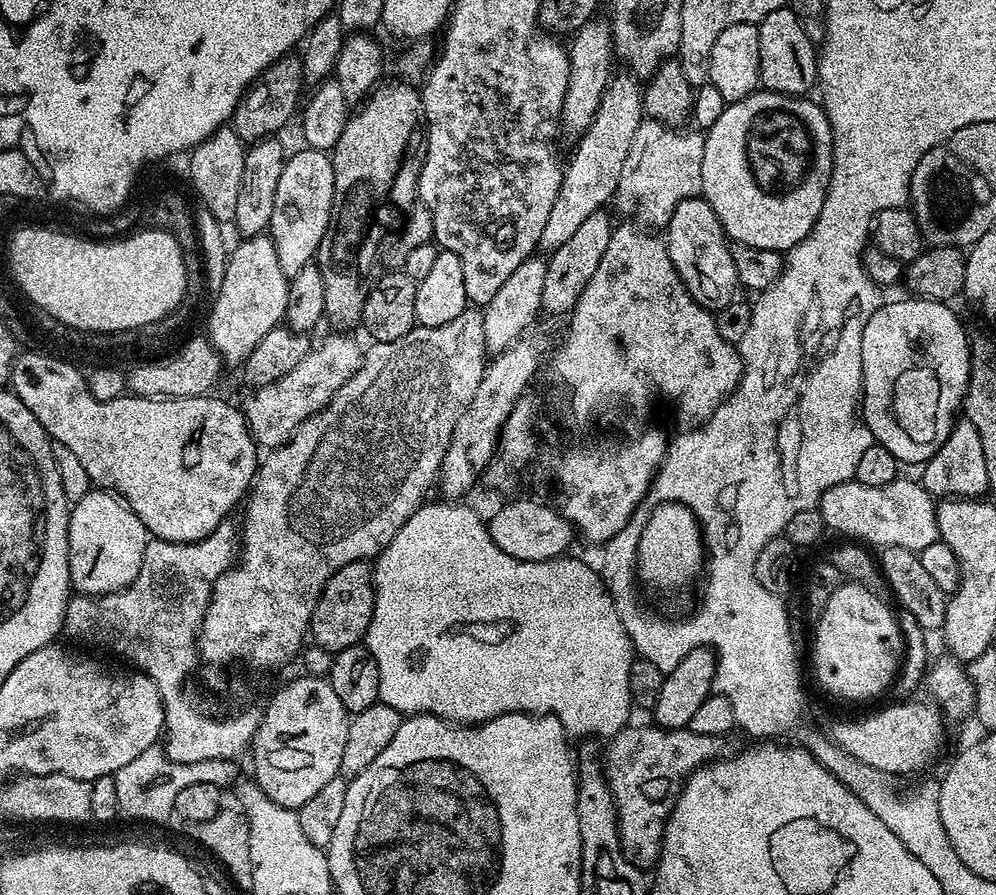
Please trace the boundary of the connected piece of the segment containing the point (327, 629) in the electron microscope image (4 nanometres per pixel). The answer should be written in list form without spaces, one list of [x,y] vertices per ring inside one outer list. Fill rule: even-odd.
[[[359,560],[350,562],[350,566],[342,566],[342,570],[332,575],[330,582],[326,582],[318,598],[318,606],[314,606],[310,636],[315,647],[324,648],[335,654],[361,643],[368,632],[375,601],[373,565],[367,560]]]

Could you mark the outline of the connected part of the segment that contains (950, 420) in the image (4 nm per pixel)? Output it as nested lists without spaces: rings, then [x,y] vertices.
[[[907,298],[908,300],[892,300],[881,303],[878,310],[866,322],[866,330],[862,330],[862,378],[864,379],[864,391],[862,393],[862,415],[868,423],[868,429],[872,431],[872,439],[875,443],[886,446],[890,454],[904,466],[916,464],[923,466],[932,455],[946,442],[946,438],[956,427],[958,413],[964,403],[964,393],[968,391],[968,375],[970,374],[970,358],[972,357],[972,346],[970,343],[970,332],[964,329],[962,321],[956,317],[956,312],[945,301],[922,300],[919,298]]]

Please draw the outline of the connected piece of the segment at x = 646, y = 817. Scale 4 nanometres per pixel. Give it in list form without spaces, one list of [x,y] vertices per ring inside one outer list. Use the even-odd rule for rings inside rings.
[[[626,726],[607,741],[608,749],[603,749],[602,763],[604,777],[612,791],[616,803],[616,817],[620,819],[620,845],[630,863],[641,870],[655,869],[656,861],[660,859],[660,847],[664,841],[664,827],[668,824],[668,816],[672,812],[680,791],[684,788],[684,781],[696,769],[701,768],[721,755],[721,737],[703,736],[692,732],[688,728],[632,728]]]

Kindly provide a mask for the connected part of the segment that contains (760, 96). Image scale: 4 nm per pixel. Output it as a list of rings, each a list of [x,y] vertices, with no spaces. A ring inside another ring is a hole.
[[[757,90],[751,92],[746,98],[731,101],[722,110],[718,122],[714,122],[714,126],[706,129],[700,191],[703,200],[711,206],[714,214],[718,214],[718,222],[724,227],[724,235],[728,237],[729,241],[784,254],[787,253],[789,248],[793,248],[798,242],[802,242],[802,238],[806,238],[806,234],[810,234],[814,222],[818,222],[818,216],[822,214],[823,203],[826,202],[828,197],[828,187],[832,177],[832,127],[823,107],[819,103],[815,104],[814,101],[808,99],[812,98],[787,96],[785,92]]]

